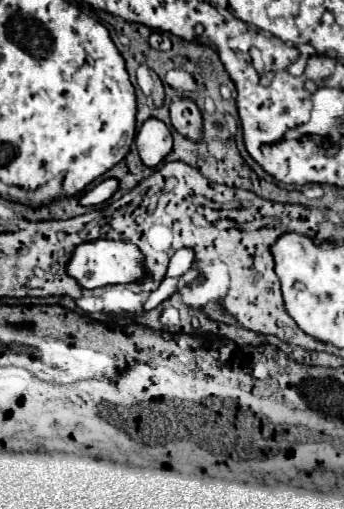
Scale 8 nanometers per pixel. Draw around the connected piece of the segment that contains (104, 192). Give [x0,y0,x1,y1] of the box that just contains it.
[79,179,119,206]

